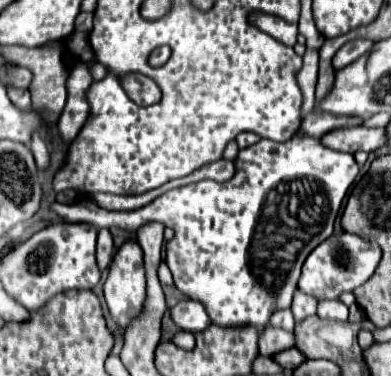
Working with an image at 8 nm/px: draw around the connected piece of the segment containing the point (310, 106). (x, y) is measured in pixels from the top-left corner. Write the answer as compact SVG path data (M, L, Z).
M306 50L306 54L304 54L304 66L296 74L298 86L300 86L302 96L304 96L304 102L302 102L302 108L300 108L302 118L316 108L316 100L314 100L316 76L318 76L318 52L316 50Z

